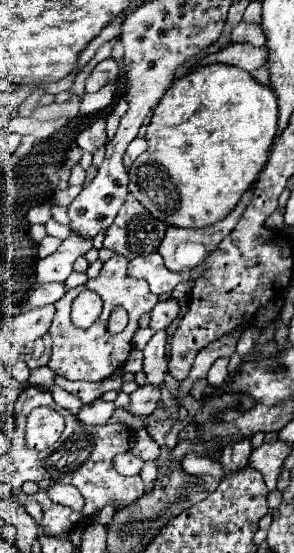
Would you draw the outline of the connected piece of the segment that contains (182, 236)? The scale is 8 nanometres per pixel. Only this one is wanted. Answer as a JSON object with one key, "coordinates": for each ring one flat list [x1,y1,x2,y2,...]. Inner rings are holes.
{"coordinates":[[252,189,240,199,236,209,226,219,218,221,212,227,206,229,168,227,166,237,158,247,164,265,170,271,190,271,196,265,200,265,218,247,220,239,224,239,224,235,228,235,234,229,250,199,252,199],[198,247,202,247,202,251]]}

